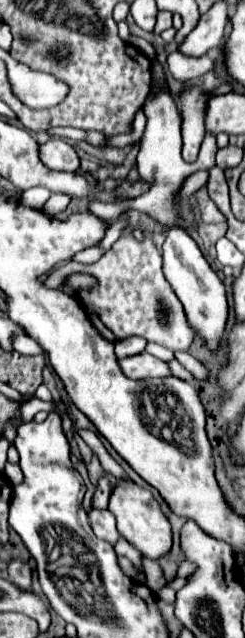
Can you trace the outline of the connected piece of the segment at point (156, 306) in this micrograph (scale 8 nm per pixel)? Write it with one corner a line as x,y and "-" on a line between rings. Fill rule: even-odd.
131,233
121,235
97,263
79,265
69,261
63,267
57,267
47,277
47,287
61,291
67,277
75,273
85,273
97,279
95,287
79,291
79,299
85,305
83,309
87,311
91,323
107,341
115,343
117,339
139,335
171,351
187,351
193,343
191,325
187,323
181,301
163,275
163,259
153,237
137,241

